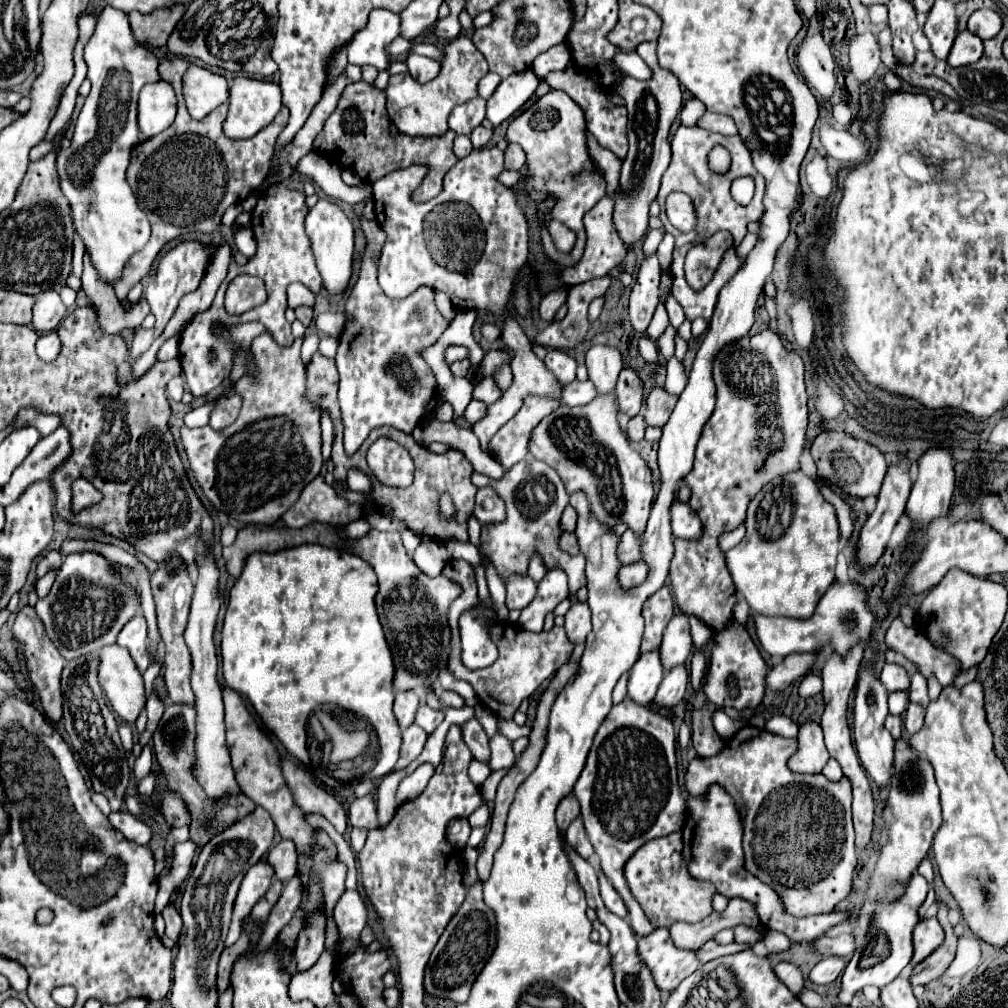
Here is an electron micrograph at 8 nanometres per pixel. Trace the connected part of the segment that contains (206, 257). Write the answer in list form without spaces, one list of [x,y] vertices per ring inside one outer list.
[[[182,241],[182,243],[178,243],[176,247],[172,247],[172,249],[168,249],[164,253],[164,257],[158,263],[158,269],[156,269],[154,277],[150,277],[150,281],[146,285],[146,291],[144,291],[144,297],[150,303],[150,309],[152,309],[152,313],[156,317],[156,325],[152,329],[138,329],[136,331],[132,347],[130,347],[132,359],[142,355],[152,345],[152,341],[164,331],[164,325],[170,321],[172,313],[176,311],[178,301],[186,293],[192,293],[192,291],[198,289],[198,285],[200,285],[200,281],[202,281],[202,277],[206,273],[206,267],[210,263],[210,257],[212,257],[210,245],[206,245],[202,241]]]

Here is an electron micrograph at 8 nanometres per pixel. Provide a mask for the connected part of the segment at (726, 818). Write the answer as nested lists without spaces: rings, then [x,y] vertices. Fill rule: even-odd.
[[[714,785],[708,791],[708,797],[704,801],[696,801],[694,797],[686,797],[688,801],[688,817],[682,829],[684,835],[684,859],[688,863],[688,869],[692,877],[698,877],[700,881],[710,881],[722,893],[724,897],[744,897],[752,901],[758,909],[760,923],[766,929],[776,929],[792,943],[796,941],[814,941],[816,937],[822,937],[828,927],[844,921],[848,917],[846,911],[832,911],[828,915],[810,915],[810,917],[792,917],[780,909],[780,899],[776,893],[764,885],[758,877],[754,879],[750,873],[744,873],[744,853],[742,853],[742,825],[740,825],[740,813],[736,813],[736,807],[732,805],[732,797],[724,793],[718,785]]]

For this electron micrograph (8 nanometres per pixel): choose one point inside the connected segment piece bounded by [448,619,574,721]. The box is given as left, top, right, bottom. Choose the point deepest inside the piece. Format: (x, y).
(526, 660)

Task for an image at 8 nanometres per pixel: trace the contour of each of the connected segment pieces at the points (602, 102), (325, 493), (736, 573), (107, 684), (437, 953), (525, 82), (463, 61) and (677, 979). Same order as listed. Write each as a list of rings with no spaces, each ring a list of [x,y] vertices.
[[[570,67],[566,71],[554,71],[544,79],[552,89],[560,89],[566,91],[572,99],[578,101],[578,105],[582,105],[584,113],[586,113],[586,121],[588,121],[588,131],[598,139],[598,143],[610,151],[614,151],[620,159],[626,157],[628,151],[628,139],[626,139],[626,109],[622,105],[614,105],[608,99],[608,93],[602,85],[598,85],[594,79],[590,79],[588,75],[584,75],[580,69]]]
[[[318,475],[314,481],[310,481],[288,513],[282,515],[284,523],[288,527],[304,527],[312,521],[324,521],[324,523],[352,523],[360,517],[362,507],[350,505],[346,501],[340,501],[336,491],[324,483],[324,477]]]
[[[792,471],[766,485],[750,503],[746,517],[746,537],[726,553],[726,565],[734,579],[738,593],[748,601],[750,609],[760,615],[778,615],[792,619],[812,617],[820,597],[834,583],[836,555],[838,555],[838,521],[834,507],[824,501],[820,487],[802,471]]]
[[[106,645],[98,653],[98,681],[104,689],[112,709],[126,723],[134,723],[144,709],[144,679],[136,669],[128,649],[120,645]]]
[[[472,885],[466,893],[464,903],[460,905],[458,913],[450,919],[446,931],[442,933],[440,941],[436,943],[424,977],[426,997],[444,997],[452,999],[454,1003],[464,1003],[470,995],[470,987],[476,981],[478,971],[492,955],[496,945],[496,921],[492,917],[492,909],[488,909],[482,901],[482,885]]]
[[[530,69],[524,73],[512,73],[512,77],[502,79],[494,95],[488,99],[486,117],[494,125],[500,125],[508,117],[512,117],[534,95],[538,85],[540,79]]]
[[[462,35],[454,41],[450,41],[448,45],[442,47],[442,69],[438,73],[438,77],[426,85],[421,85],[417,81],[413,80],[408,72],[392,75],[390,81],[388,81],[388,87],[386,87],[386,95],[388,95],[388,113],[392,117],[392,123],[396,125],[396,129],[400,133],[406,133],[406,135],[444,135],[448,131],[448,113],[456,107],[456,105],[462,105],[464,101],[470,101],[474,97],[478,97],[478,81],[488,73],[488,65],[482,57],[482,53],[472,45],[470,37]]]
[[[656,929],[648,937],[638,939],[638,953],[652,971],[658,989],[666,995],[700,967],[696,951],[678,949],[670,939],[668,929]]]

